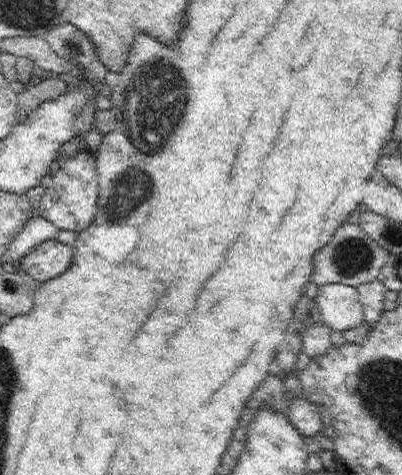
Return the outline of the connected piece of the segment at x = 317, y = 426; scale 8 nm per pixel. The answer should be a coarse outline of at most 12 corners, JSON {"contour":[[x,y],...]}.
{"contour":[[307,397],[291,401],[290,423],[317,438],[324,422],[318,404]]}

